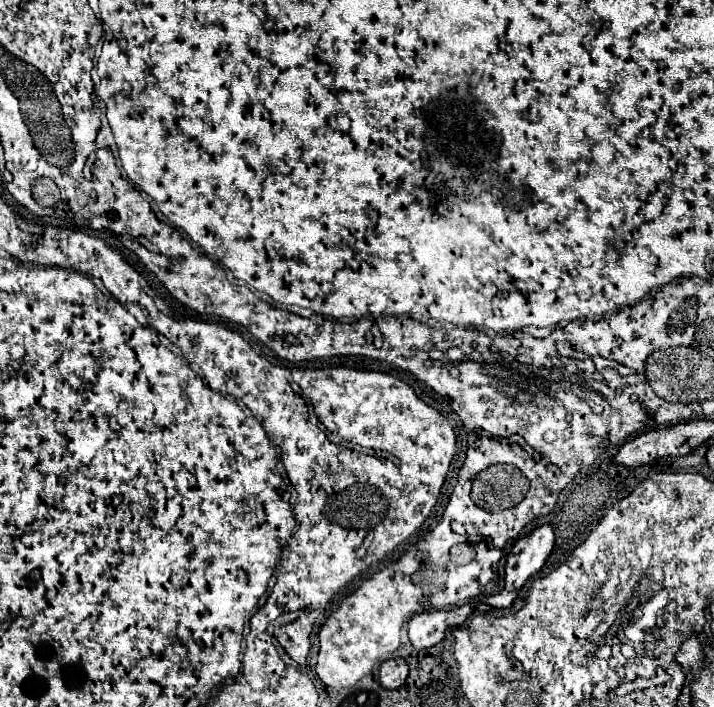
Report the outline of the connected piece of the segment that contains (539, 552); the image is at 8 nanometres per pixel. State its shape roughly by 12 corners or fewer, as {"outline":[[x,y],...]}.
{"outline":[[543,523],[513,541],[505,587],[489,605],[511,607],[525,581],[545,565],[553,529]]}

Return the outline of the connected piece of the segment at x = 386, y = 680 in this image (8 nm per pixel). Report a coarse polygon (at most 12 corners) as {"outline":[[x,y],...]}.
{"outline":[[387,659],[381,665],[381,687],[397,689],[405,683],[405,659]]}

